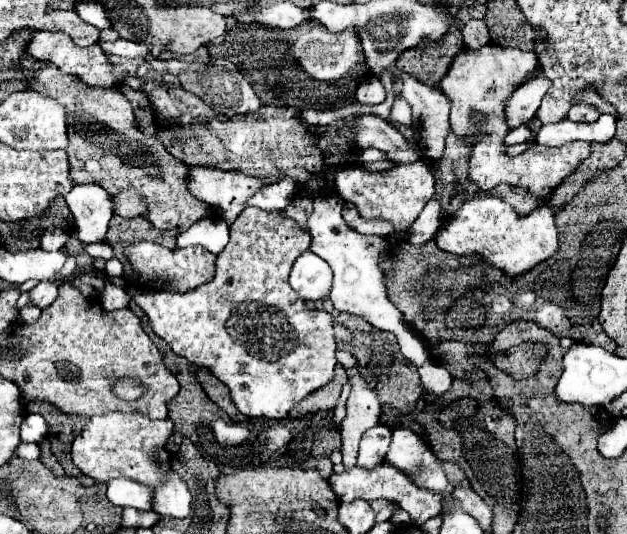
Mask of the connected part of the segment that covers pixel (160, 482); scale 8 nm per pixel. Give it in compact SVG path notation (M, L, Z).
M106 412L92 416L86 428L74 440L74 464L90 478L108 482L112 478L136 480L154 490L152 510L166 518L186 518L190 512L192 496L186 482L156 458L156 452L166 446L172 434L172 422L150 420L138 412Z

